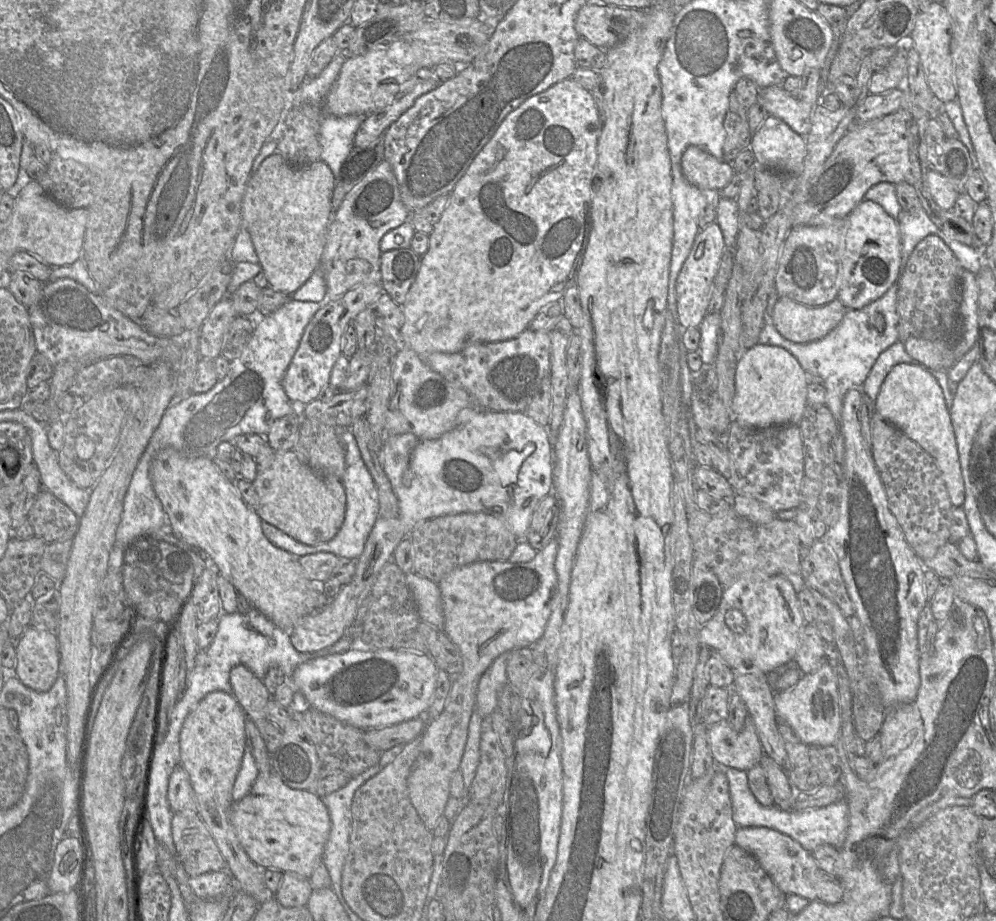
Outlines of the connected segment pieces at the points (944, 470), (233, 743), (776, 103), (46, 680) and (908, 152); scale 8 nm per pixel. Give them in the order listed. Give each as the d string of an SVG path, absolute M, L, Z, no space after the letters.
M916 362L900 363L892 367L874 401L874 411L933 457L951 504L961 507L965 500L965 487L957 444L942 390L931 372Z
M208 693L185 718L180 732L180 764L189 775L197 799L197 812L211 833L237 888L252 896L258 905L273 898L266 887L263 868L251 861L229 820L232 789L246 748L246 713L233 694Z
M772 85L758 90L758 102L767 115L783 120L800 136L807 136L812 126L812 105L787 93L782 85Z
M29 626L15 643L16 664L12 673L27 687L46 692L60 674L59 644L46 629Z
M902 108L862 125L853 124L836 144L831 155L819 171L805 184L798 184L788 197L780 196L779 209L790 219L792 226L824 226L836 220L846 219L852 210L865 199L865 193L879 182L914 185L919 171L919 162L909 132L911 116Z

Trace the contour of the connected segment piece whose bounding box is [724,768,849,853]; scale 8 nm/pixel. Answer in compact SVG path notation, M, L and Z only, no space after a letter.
M726 768L724 773L728 780L729 794L732 803L732 818L738 827L767 827L777 830L792 839L810 853L820 845L829 844L840 849L844 844L848 828L849 809L846 799L824 807L807 808L799 811L784 811L775 805L761 805L748 785L747 771Z

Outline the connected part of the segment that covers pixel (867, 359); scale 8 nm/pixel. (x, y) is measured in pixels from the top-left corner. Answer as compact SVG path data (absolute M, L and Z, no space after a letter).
M898 280L878 299L860 309L848 309L842 321L824 338L809 343L794 343L785 339L771 322L767 322L759 336L759 343L775 345L789 351L800 363L805 372L822 378L826 388L825 405L833 414L839 432L831 442L835 454L833 466L839 480L843 476L844 438L840 433L843 399L851 388L861 388L870 369L881 352L898 341L897 314Z

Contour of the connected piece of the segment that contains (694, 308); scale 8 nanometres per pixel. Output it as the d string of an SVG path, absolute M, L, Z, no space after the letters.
M716 222L711 223L697 234L676 281L677 320L683 329L699 328L707 315L715 278L725 250L724 237Z

